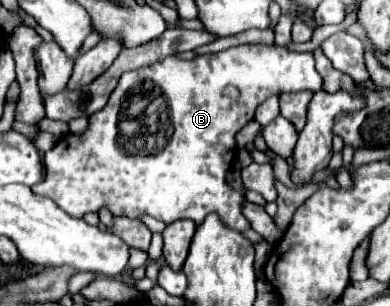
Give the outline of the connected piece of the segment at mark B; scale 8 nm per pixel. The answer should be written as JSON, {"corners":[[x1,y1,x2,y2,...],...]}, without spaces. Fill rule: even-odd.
{"corners":[[238,45,214,55,200,55,192,61,182,61,172,55,150,67,128,71,120,77,106,107,88,119,88,131,78,135,66,133,62,147,52,147,44,155,46,175,32,191,50,197,60,209,78,219,90,211,98,213,104,207,114,217,140,219,142,215,150,215,166,225,178,219,192,219,200,225,208,213,216,213,226,227,242,233,246,227,250,229,250,223,242,215,244,195,236,193,226,183,226,171,236,155,234,135,254,119,256,107,270,95,304,89,312,93,322,89,312,53,288,51,278,45]]}

